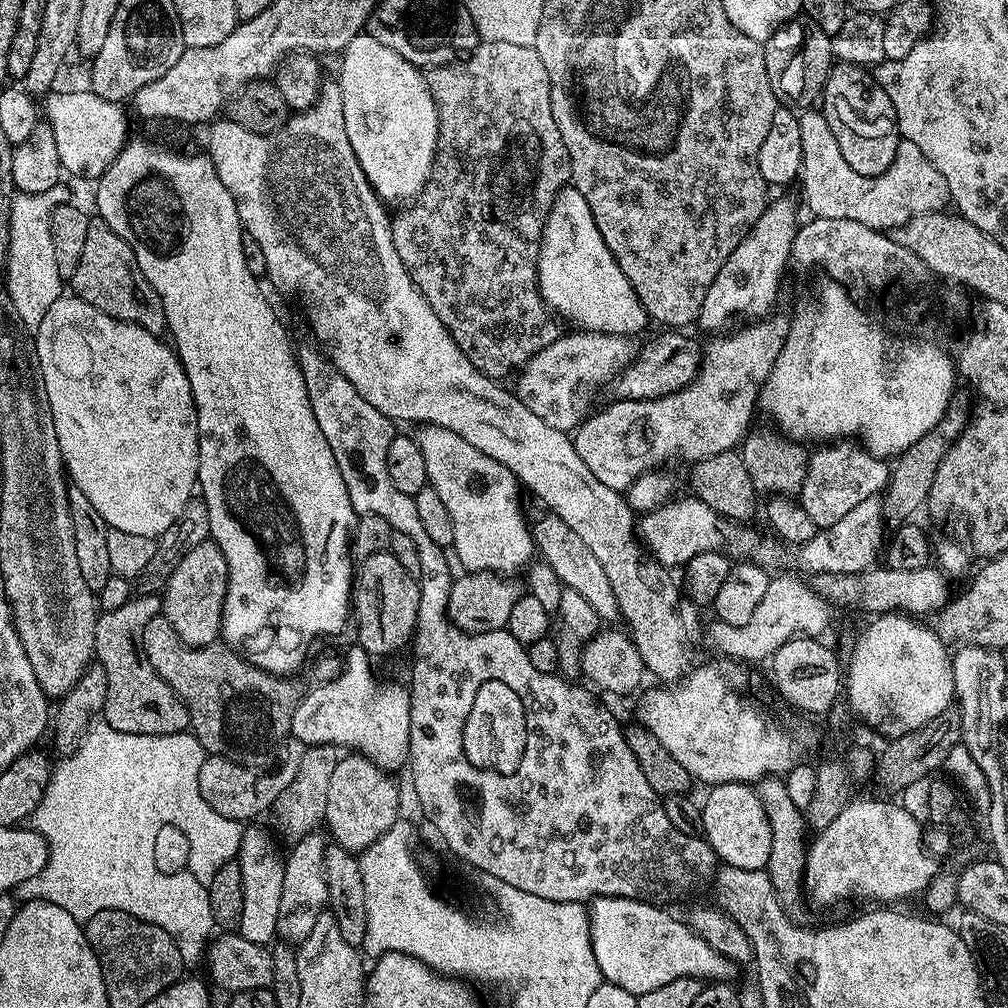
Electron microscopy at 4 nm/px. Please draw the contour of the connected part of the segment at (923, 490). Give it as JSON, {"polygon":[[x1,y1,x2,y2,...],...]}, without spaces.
{"polygon":[[968,390,960,391,953,391,952,401,948,404,946,414,942,414,938,426,934,426,934,430,930,430,925,436,918,438,918,442,914,442,914,446,910,446,905,452,895,457,894,467,888,477,888,486,882,496,883,523,889,529,895,530,909,523,915,517,912,515,919,508,923,509,927,505,928,495,934,486,934,474,938,474,938,466,942,462,942,458,946,458,950,446,962,435,969,420,972,419,974,415,973,393]]}

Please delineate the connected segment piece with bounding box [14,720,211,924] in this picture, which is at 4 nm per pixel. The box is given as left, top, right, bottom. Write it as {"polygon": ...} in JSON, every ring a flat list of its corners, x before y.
{"polygon":[[103,720,93,721,75,754,53,767,51,778,30,824,48,844,46,866,14,889,17,901,48,901,61,906,81,924,104,910,122,910,132,917,144,904,148,872,154,863,155,837,168,825,168,808,211,808,198,788,198,775,208,754,191,732,170,735,126,734]]}

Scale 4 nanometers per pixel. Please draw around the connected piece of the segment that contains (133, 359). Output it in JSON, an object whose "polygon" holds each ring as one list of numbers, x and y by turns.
{"polygon":[[61,294,50,306,50,310,46,310,46,318,42,318,42,322,34,329,40,377,44,379,44,389,54,418,54,430,58,434,58,446,62,450,64,466,71,483,78,490,82,490,86,498,90,498,94,510,98,510,109,529,117,528,126,530,126,534,142,534,153,538,159,538,163,532,170,530,170,526,174,526,174,518,178,518,178,514,182,514,189,500,193,499,198,488,196,475,200,461,200,427,194,394,190,390,190,378,186,378,186,370,173,345,168,342,163,344,160,339,157,333,146,330,140,324,127,324,124,320,107,316,102,310,90,306,90,302,80,299,75,294]]}

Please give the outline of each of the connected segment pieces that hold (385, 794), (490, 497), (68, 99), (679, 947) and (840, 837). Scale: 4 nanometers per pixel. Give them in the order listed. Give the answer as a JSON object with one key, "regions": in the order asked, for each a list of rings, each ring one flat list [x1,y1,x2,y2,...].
{"regions":[[[352,752,337,759,324,815,325,827,329,828,337,847,359,854,396,824,400,818,400,794,393,780,389,773,360,753]],[[433,424,423,425,415,433,422,454,426,458,428,483,446,505,450,522,454,522,454,542,462,565,469,572,495,572,497,574,516,574,533,559,534,541,529,521,524,521,520,509,521,485,516,476,494,462,482,450,474,450,466,438]],[[90,88,49,92,42,100,45,121,57,143,61,169,80,178,97,180,112,164,128,141,128,118,120,104,100,98]],[[598,896,590,904,590,927,592,929,592,949,594,950,594,958,600,967,600,975,605,981,614,986,622,986,622,990,630,990,630,994,636,997,646,994,646,990,658,990,658,986,666,986,666,982,674,982,674,978,686,978,693,976,705,982,728,982,733,978,732,975,738,972,737,965,733,964,722,954,718,954,718,950,714,950,714,946,710,946,710,942,702,942,702,938,698,938,698,934,694,934,691,928,683,919,675,920,668,912,663,912,663,907,655,904,646,904,643,900,631,900,630,898,622,898,621,896]],[[853,798,848,801,846,810,842,810,842,814,838,814,838,818,834,818,834,822,830,822,830,826,819,829,815,833,816,841,811,841,810,847,806,852,806,859,804,861,804,879,802,881,803,891,806,896,809,896,816,904,840,904,843,900,880,900,876,902,892,902,888,900,904,900,907,896,923,893,928,884,938,875,937,857,932,856,931,853,924,848,924,833,922,825,907,812,900,804,891,804,888,800,859,800]]]}

